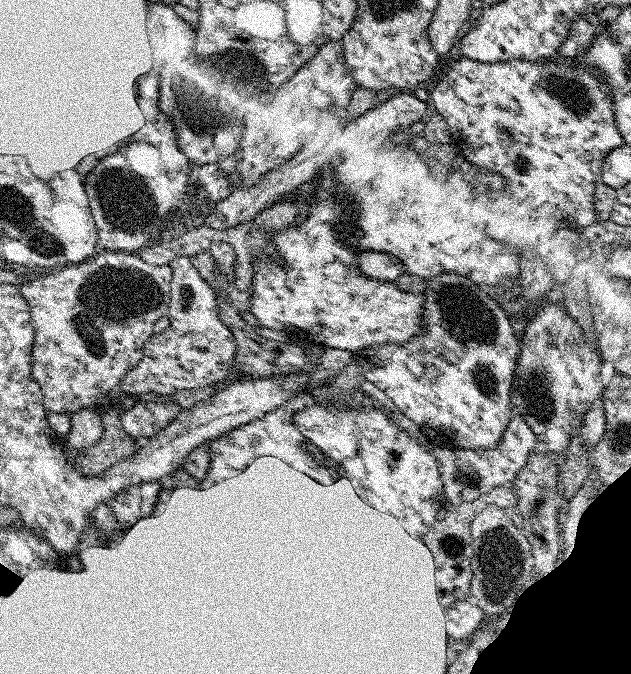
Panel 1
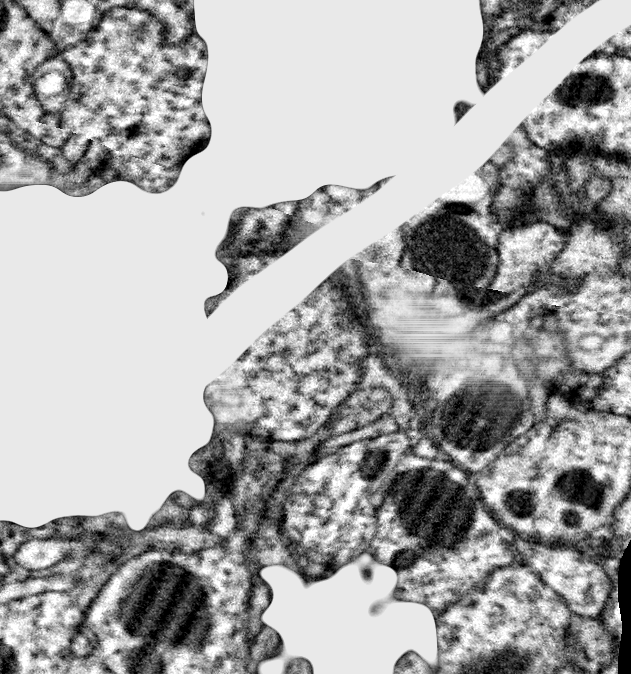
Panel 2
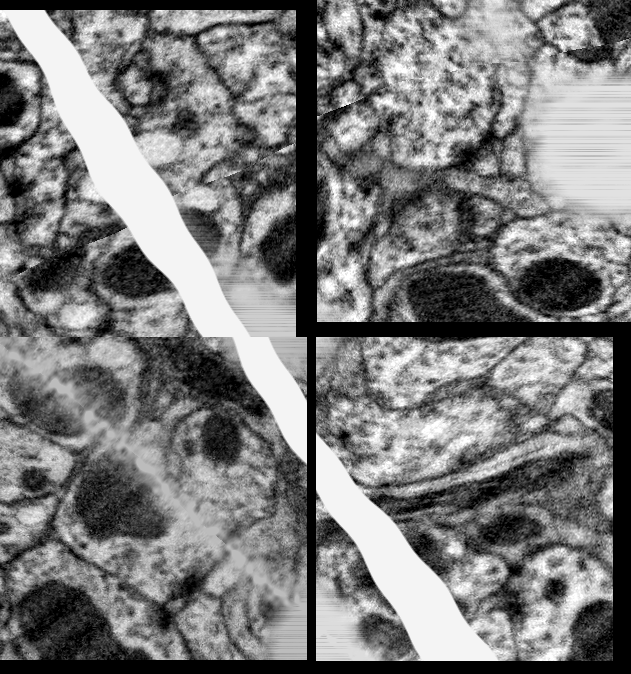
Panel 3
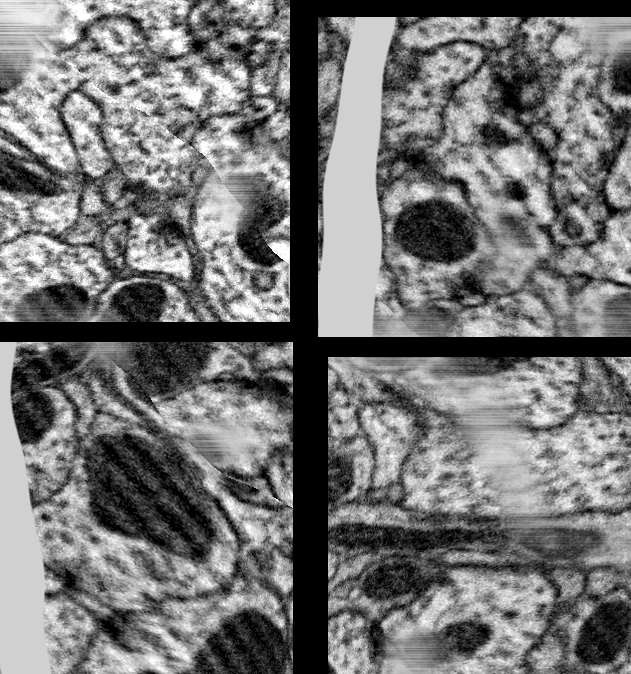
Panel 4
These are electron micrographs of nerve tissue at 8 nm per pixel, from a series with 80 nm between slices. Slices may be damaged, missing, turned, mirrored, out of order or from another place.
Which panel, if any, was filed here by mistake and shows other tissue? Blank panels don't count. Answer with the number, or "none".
none

